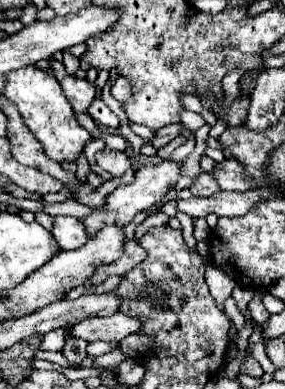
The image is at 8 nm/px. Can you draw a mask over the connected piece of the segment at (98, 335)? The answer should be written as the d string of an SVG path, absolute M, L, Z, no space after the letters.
M115 312L113 316L105 316L105 318L99 318L99 316L85 318L83 322L71 328L71 334L87 342L95 342L95 340L117 340L119 342L125 336L137 332L141 324L143 322L139 316L127 316L123 312Z

